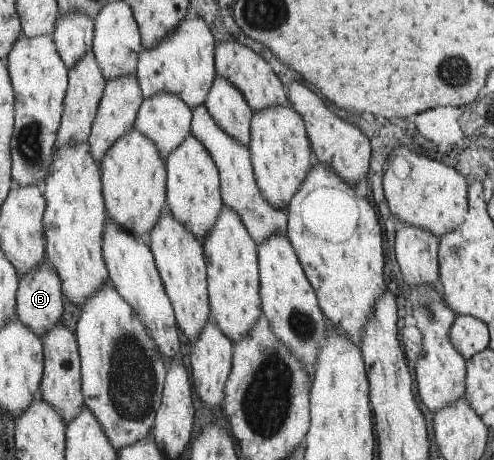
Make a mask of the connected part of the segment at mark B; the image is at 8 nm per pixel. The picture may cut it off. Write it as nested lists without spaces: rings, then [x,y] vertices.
[[[43,262],[30,274],[24,274],[17,291],[18,321],[41,338],[62,315],[61,280],[48,263]]]

